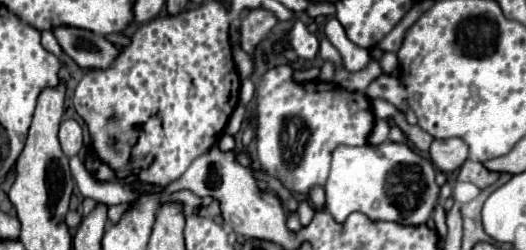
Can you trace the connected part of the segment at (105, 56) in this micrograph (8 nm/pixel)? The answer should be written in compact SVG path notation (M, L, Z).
M55 25L55 27L51 27L51 33L55 35L63 53L69 55L81 69L105 71L115 63L115 59L121 53L103 35L97 35L87 29Z

